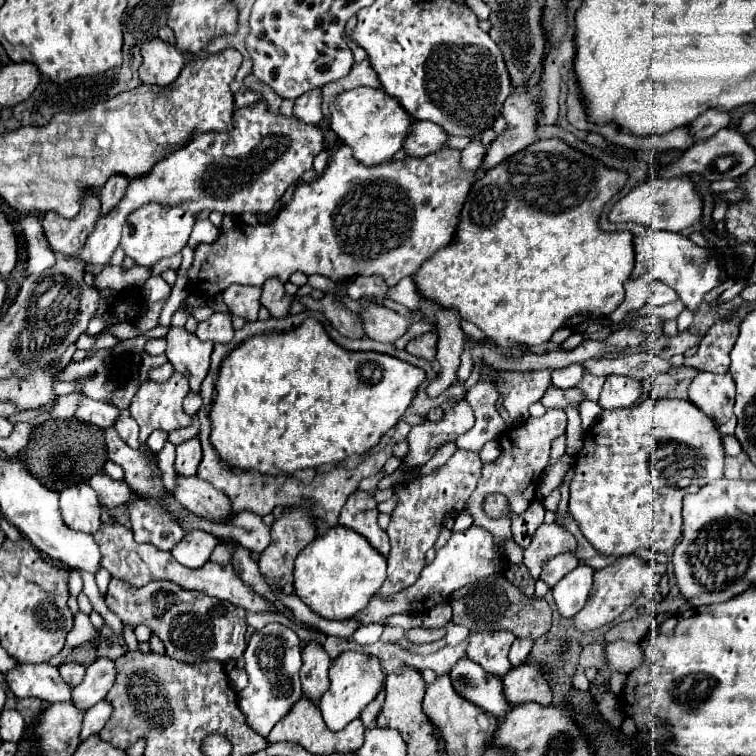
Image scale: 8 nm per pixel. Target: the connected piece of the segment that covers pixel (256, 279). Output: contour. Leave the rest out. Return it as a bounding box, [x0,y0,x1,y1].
[189,146,475,296]

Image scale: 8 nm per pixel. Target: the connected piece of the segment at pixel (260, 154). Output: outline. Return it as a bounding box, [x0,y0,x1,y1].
[77,100,325,264]

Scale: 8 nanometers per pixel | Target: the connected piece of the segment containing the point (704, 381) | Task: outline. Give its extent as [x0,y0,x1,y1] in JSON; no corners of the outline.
[689,372,735,434]

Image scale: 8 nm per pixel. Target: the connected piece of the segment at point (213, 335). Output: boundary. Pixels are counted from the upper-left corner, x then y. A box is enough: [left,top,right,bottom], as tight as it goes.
[197,314,233,342]

